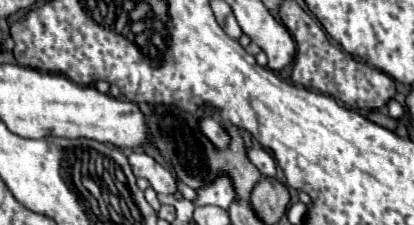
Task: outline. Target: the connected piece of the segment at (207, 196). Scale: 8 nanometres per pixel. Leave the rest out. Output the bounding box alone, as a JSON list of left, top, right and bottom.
[192,174,236,208]

